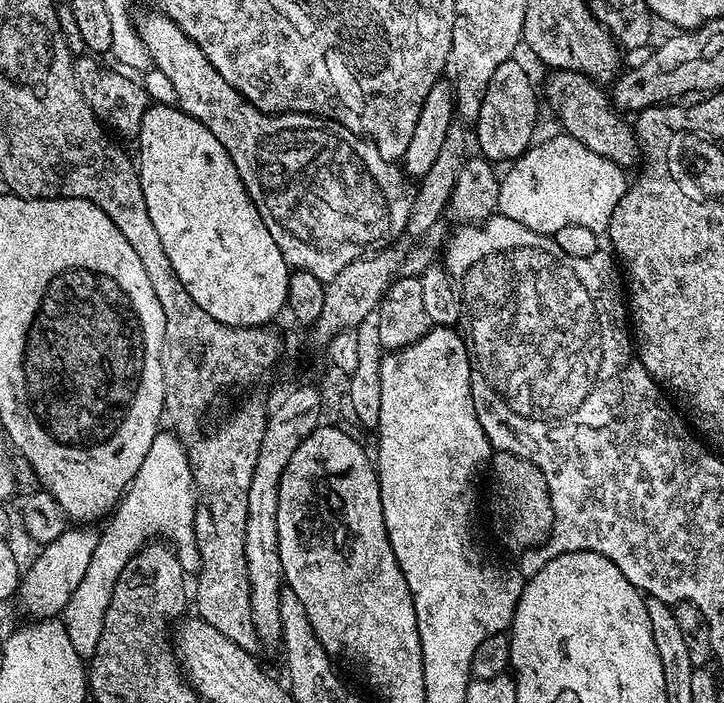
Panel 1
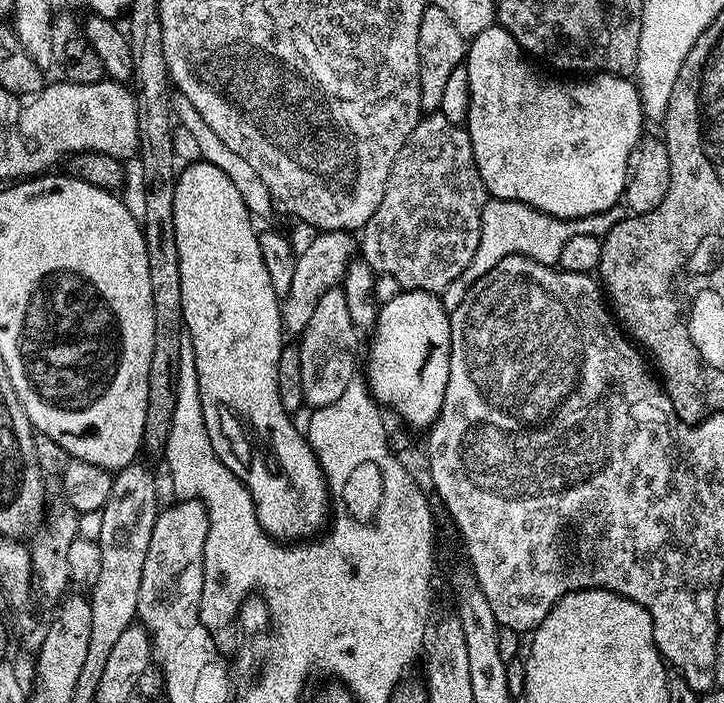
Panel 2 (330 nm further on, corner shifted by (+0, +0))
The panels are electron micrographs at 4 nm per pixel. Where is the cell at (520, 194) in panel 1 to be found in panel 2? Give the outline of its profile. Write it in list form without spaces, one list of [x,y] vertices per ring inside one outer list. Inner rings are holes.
[[[485,199],[482,218],[480,219],[480,237],[478,238],[478,250],[474,250],[474,258],[470,266],[442,293],[445,308],[451,310],[462,302],[462,298],[468,293],[468,286],[474,283],[482,274],[494,270],[498,262],[507,256],[525,256],[539,264],[549,266],[559,265],[562,246],[570,242],[577,234],[590,234],[591,236],[603,237],[618,222],[622,222],[626,215],[626,208],[623,203],[618,203],[610,210],[599,212],[593,216],[581,216],[578,220],[563,220],[554,218],[545,212],[534,210],[522,202],[513,200]]]

